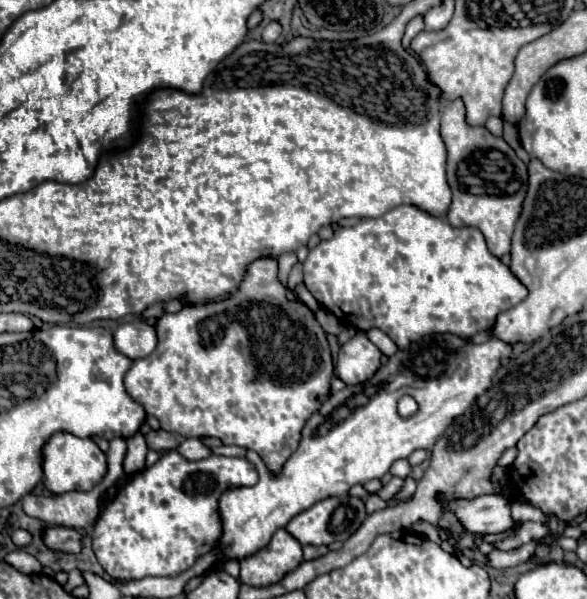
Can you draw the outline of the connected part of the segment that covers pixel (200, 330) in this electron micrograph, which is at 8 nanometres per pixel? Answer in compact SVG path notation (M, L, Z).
M275 257L255 259L245 267L245 277L239 283L237 291L231 293L231 297L227 297L223 301L201 303L201 305L185 305L179 313L163 313L155 323L155 333L157 333L155 351L143 359L135 359L131 369L125 375L127 393L139 405L143 405L147 415L153 415L159 419L161 429L179 433L183 437L215 437L215 439L221 439L223 445L241 445L241 447L253 449L263 457L267 467L275 473L283 467L283 463L289 459L289 455L297 449L301 429L303 429L305 421L309 419L309 415L315 413L321 407L321 403L329 397L329 381L333 375L333 361L331 361L331 351L329 351L329 345L325 339L325 331L321 329L321 325L315 321L313 313L303 303L291 303L285 299L285 287L277 277L277 269L279 269L279 265L277 265Z

